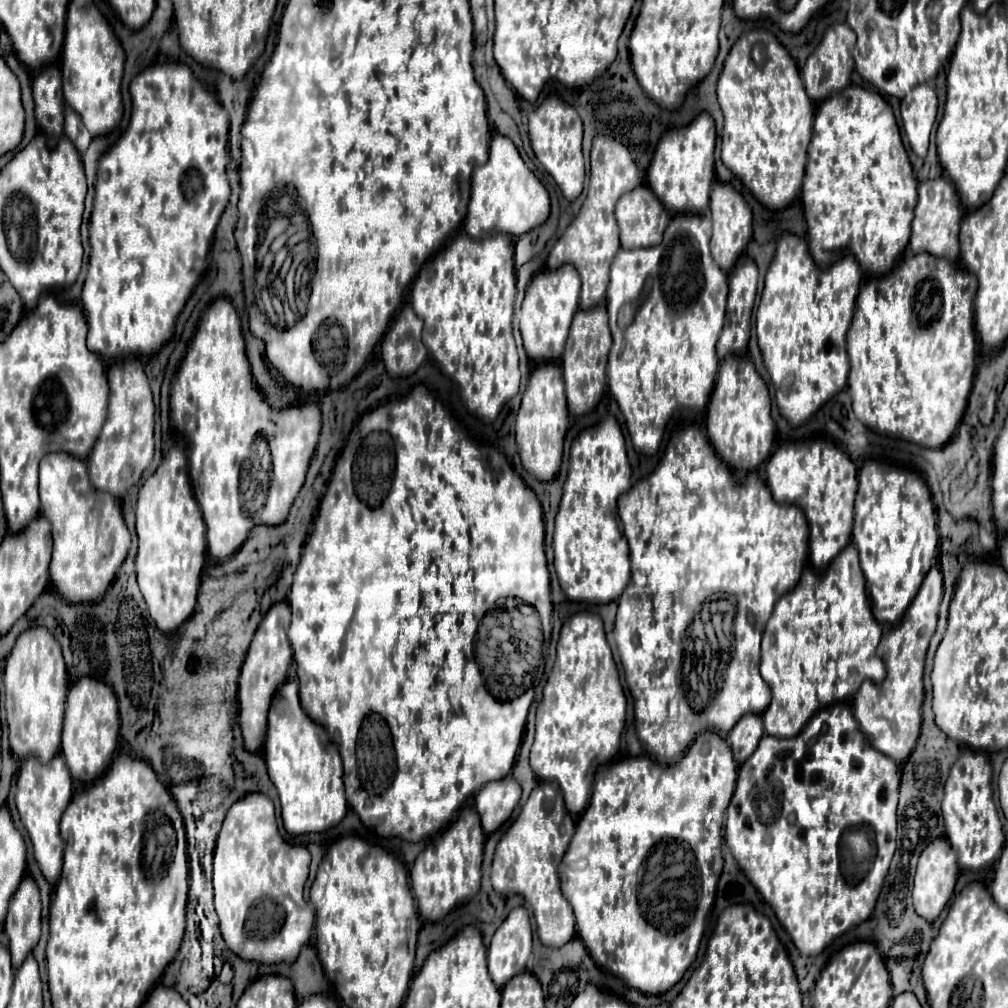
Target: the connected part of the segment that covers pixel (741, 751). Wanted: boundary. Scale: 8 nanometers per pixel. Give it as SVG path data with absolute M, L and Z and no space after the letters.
M746 715L742 717L736 727L726 735L726 741L736 757L736 763L744 763L754 751L764 735L764 725L760 721L760 715Z

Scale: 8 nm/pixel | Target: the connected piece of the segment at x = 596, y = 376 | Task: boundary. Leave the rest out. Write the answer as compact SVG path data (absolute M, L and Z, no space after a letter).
M596 305L586 311L580 309L574 315L570 337L566 341L566 349L562 355L562 371L564 371L566 399L568 399L570 413L582 415L600 401L604 385L606 385L606 365L608 365L610 349L612 349L612 337L608 329L606 305Z

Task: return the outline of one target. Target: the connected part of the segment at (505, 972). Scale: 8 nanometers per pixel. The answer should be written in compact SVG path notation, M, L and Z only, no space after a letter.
M520 905L510 911L504 923L496 929L488 949L488 969L492 981L502 987L516 973L526 969L532 953L532 931L528 911Z

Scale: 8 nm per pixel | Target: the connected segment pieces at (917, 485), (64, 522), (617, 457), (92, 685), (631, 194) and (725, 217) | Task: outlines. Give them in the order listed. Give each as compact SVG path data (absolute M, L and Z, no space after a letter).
M878 461L864 463L858 481L852 541L860 553L874 617L880 623L896 623L916 597L924 575L936 563L938 531L932 495L918 473Z
M48 453L40 461L40 503L42 513L52 523L52 585L68 601L98 601L130 549L130 531L118 499L90 483L84 459L66 453Z
M608 415L596 427L584 429L570 447L570 465L568 477L564 483L564 493L560 499L560 509L556 515L556 531L554 531L554 565L558 573L560 587L574 601L590 601L590 603L608 603L616 601L620 593L628 585L630 573L630 551L620 531L616 517L616 499L632 487L632 469L626 457L624 435L616 421L616 417Z
M82 677L70 685L62 731L62 753L74 779L90 785L104 773L116 749L118 729L118 701L110 685L92 677Z
M638 185L618 199L616 221L624 249L654 247L662 241L670 213L648 185Z
M716 181L710 193L710 217L714 221L714 233L710 241L712 257L724 271L730 271L736 265L736 259L744 253L746 243L752 239L752 211L744 197L730 183Z

